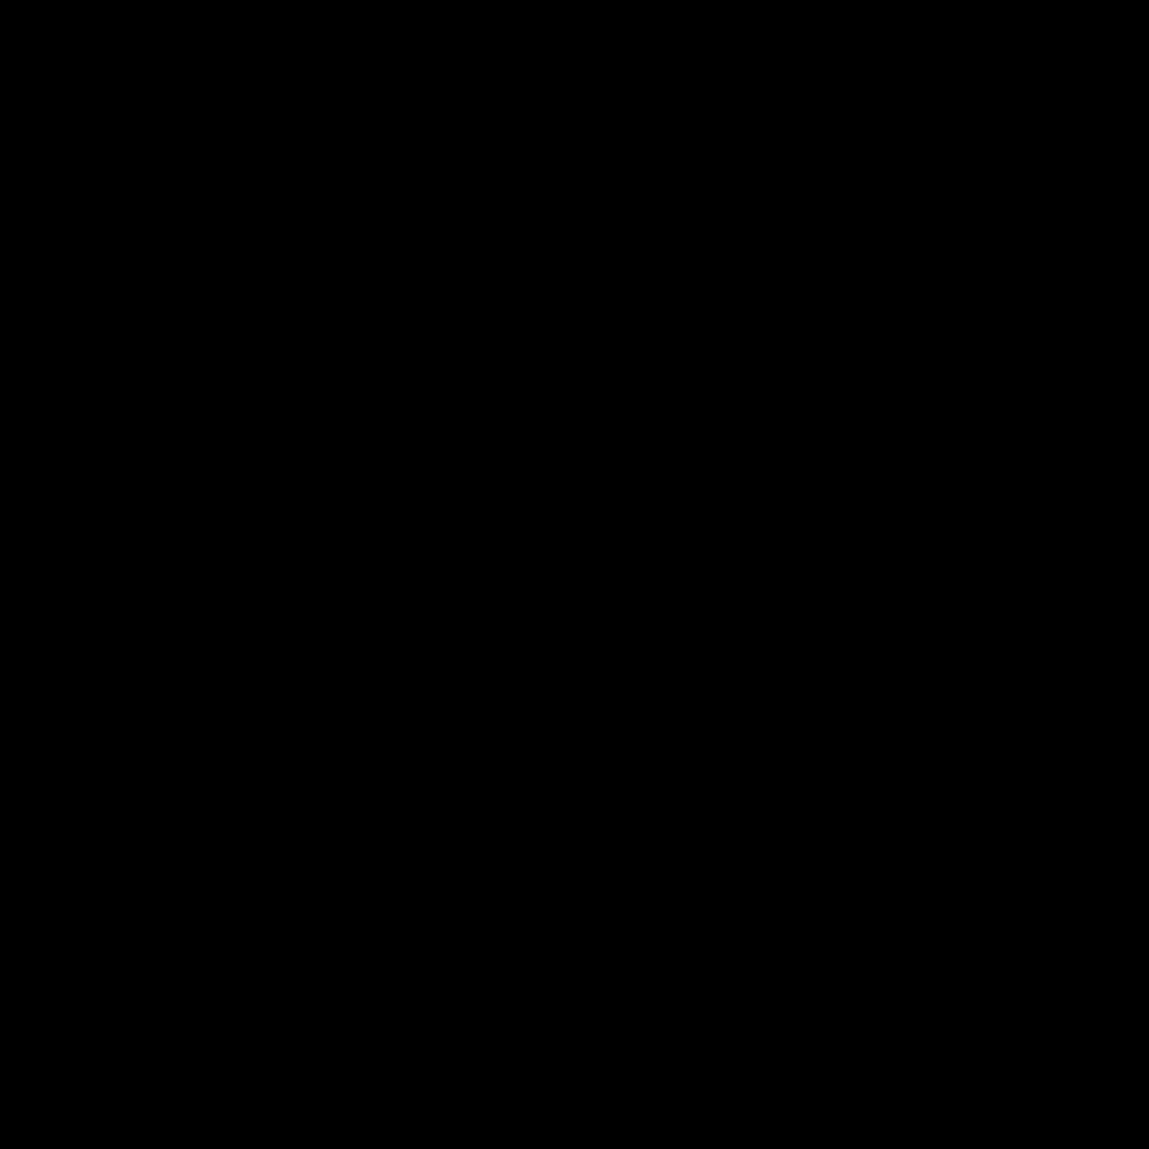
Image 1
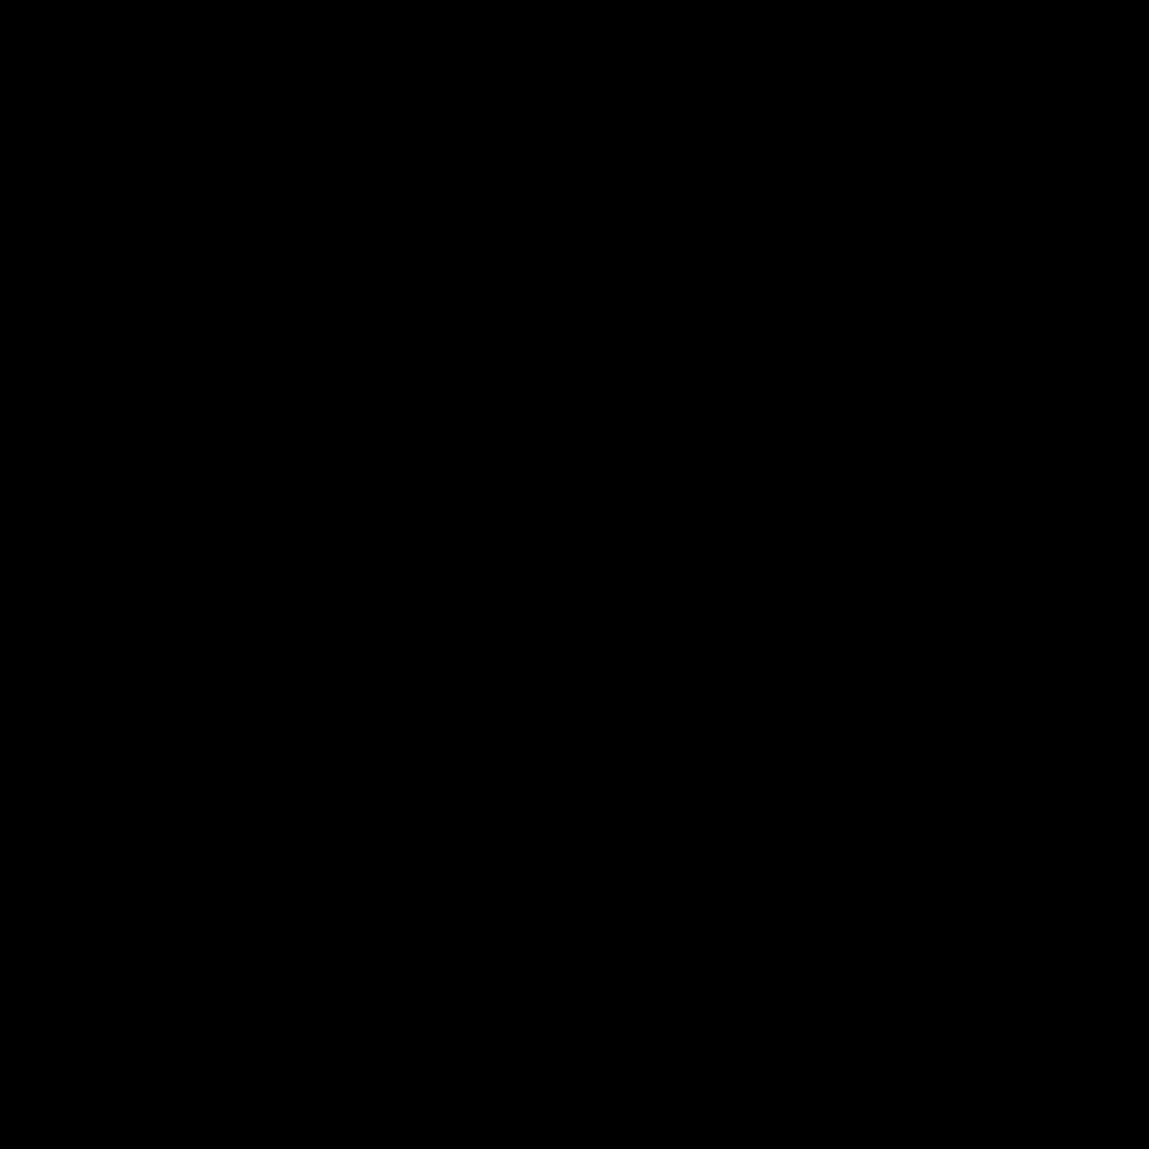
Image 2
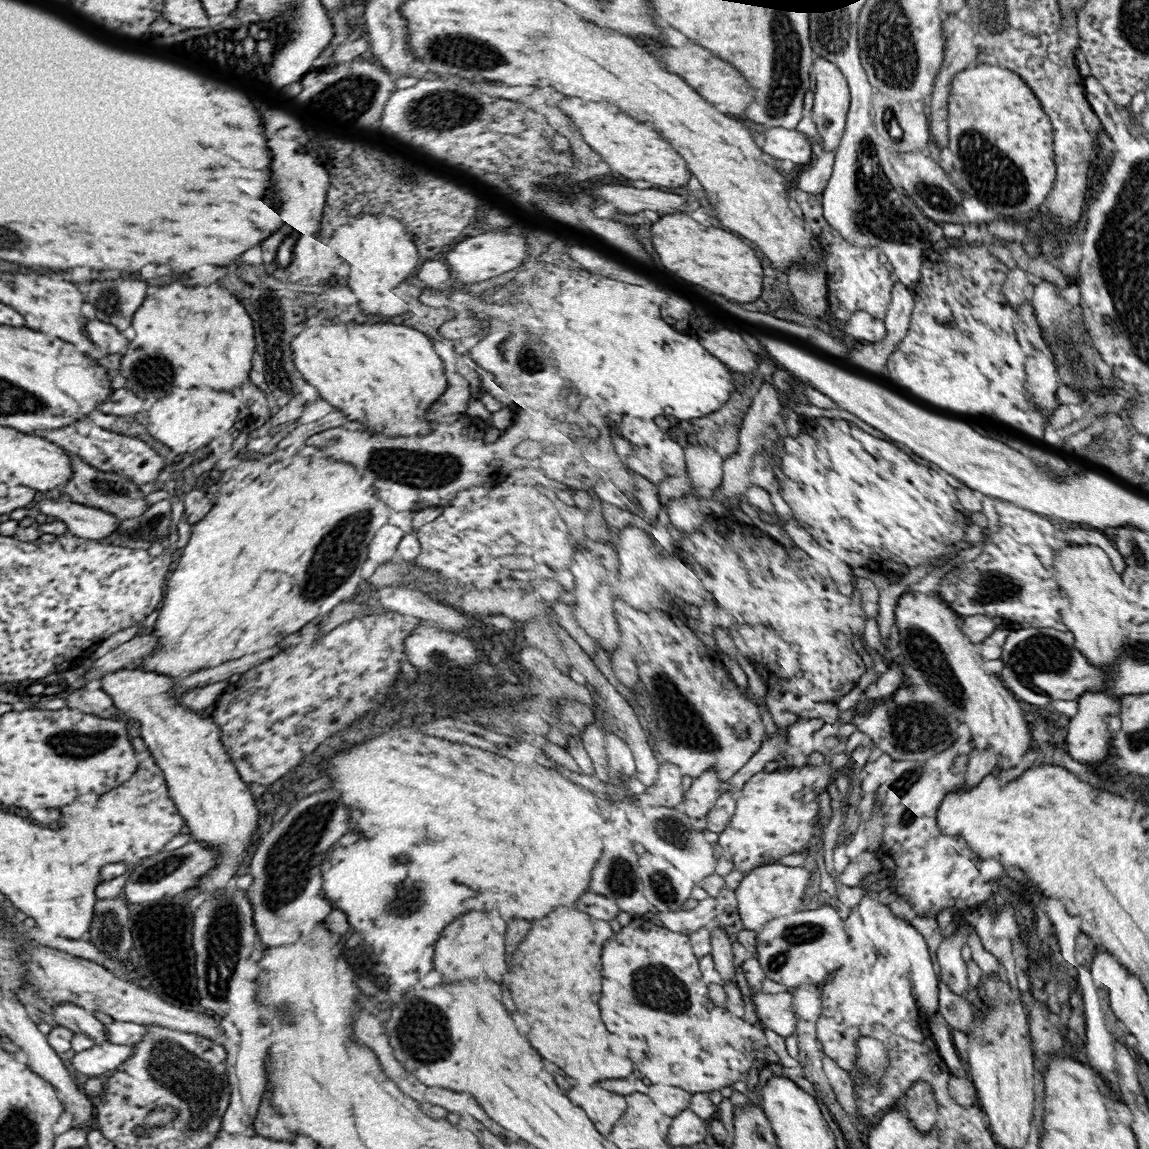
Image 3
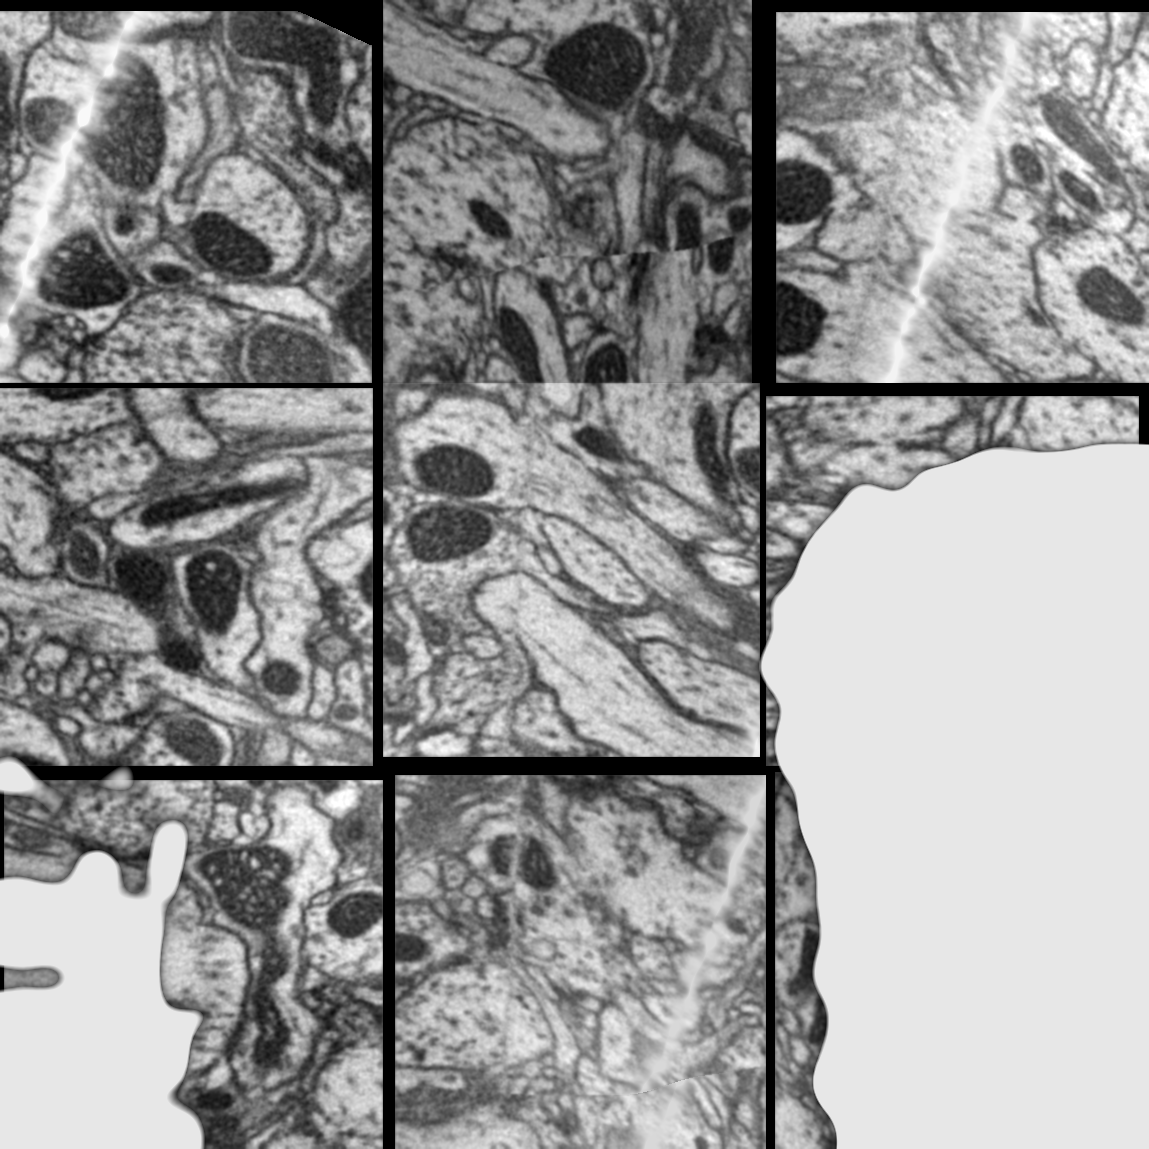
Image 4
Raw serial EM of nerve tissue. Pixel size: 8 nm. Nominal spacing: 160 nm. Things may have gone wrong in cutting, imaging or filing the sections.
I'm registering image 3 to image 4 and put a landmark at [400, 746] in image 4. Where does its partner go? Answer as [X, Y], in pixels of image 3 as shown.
[425, 259]

